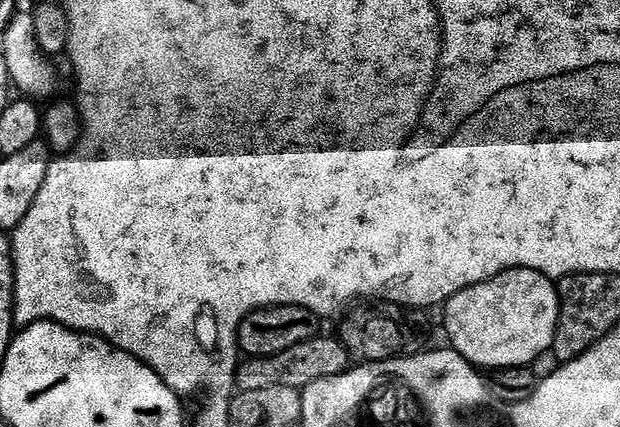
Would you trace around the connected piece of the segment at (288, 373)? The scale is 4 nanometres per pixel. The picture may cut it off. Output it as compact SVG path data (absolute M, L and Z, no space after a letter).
M320 334L311 340L301 342L297 346L289 346L289 350L281 350L279 354L252 356L244 359L238 365L233 380L234 383L239 383L238 387L245 392L261 390L270 384L280 384L301 390L306 384L312 384L315 380L320 380L326 376L340 376L341 373L352 367L352 364L352 353L348 351L346 345L339 338L334 335L331 337Z

